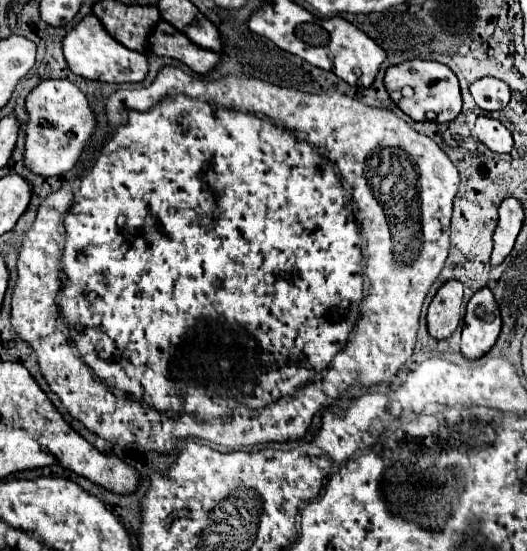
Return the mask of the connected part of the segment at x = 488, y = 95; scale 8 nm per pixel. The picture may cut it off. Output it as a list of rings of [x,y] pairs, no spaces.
[[[484,77],[484,79],[474,81],[470,85],[470,93],[472,93],[476,105],[488,113],[504,109],[510,101],[508,85],[494,77]]]

